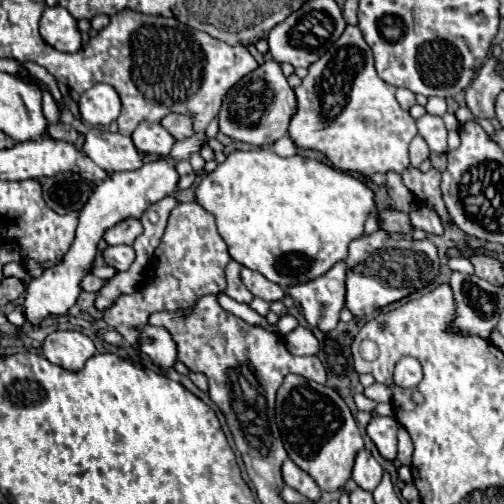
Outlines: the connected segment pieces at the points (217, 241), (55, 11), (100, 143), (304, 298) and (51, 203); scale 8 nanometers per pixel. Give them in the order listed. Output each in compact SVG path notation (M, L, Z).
M194 201L178 203L170 211L164 235L150 257L146 281L140 283L134 293L120 295L114 305L106 309L104 321L108 327L118 331L130 347L140 349L140 329L148 325L152 313L192 309L200 297L223 292L227 285L224 269L228 261L230 255L226 243L216 231L214 217Z
M60 5L46 7L40 19L40 33L48 45L64 53L76 53L82 47L82 35L78 21Z
M92 127L86 133L86 141L84 141L84 149L82 149L98 167L102 167L104 171L130 171L130 169L138 169L142 165L142 159L136 151L136 147L132 145L132 139L120 133L110 133L108 129L100 129L100 127Z
M336 263L322 277L288 287L288 295L294 297L310 327L318 327L320 331L330 331L338 323L338 313L344 307L344 279L346 279L346 263Z
M64 171L52 177L42 177L42 195L46 205L58 215L82 211L94 193L94 187L80 173Z

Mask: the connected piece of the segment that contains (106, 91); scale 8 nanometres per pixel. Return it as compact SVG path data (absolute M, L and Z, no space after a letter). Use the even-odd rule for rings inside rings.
M96 83L92 89L88 89L80 97L78 105L82 119L90 125L108 127L120 115L120 97L116 89L104 83Z

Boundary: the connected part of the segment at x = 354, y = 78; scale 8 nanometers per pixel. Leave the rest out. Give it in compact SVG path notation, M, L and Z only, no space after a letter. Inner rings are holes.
M348 25L340 41L308 67L308 75L294 89L294 93L296 93L296 113L290 121L288 135L300 149L320 151L332 161L336 169L344 173L358 173L364 177L386 171L402 173L410 165L408 145L412 137L418 133L416 121L396 101L394 97L396 87L382 81L380 75L376 73L372 49L366 45L362 31L356 25Z

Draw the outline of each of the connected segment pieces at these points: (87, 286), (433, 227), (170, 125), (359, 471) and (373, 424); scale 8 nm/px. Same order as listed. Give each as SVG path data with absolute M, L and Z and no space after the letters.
M92 273L84 275L84 279L80 281L80 289L82 289L82 291L90 291L90 293L96 293L102 285L104 285L104 281L100 281L98 277L94 277Z
M418 205L414 211L410 211L410 223L414 229L422 229L426 235L442 235L444 233L440 217L428 205Z
M168 113L168 115L160 121L160 125L162 125L164 129L168 129L168 133L170 133L174 139L178 139L178 141L192 135L192 121L190 121L190 117L186 117L186 115Z
M362 449L356 455L354 467L352 467L352 479L356 481L358 487L372 491L380 483L380 477L382 477L382 467L378 465L378 461L372 457L368 449Z
M372 415L372 421L366 427L368 437L374 441L378 451L386 459L394 459L397 455L397 434L398 425L394 417L382 417L382 415Z

